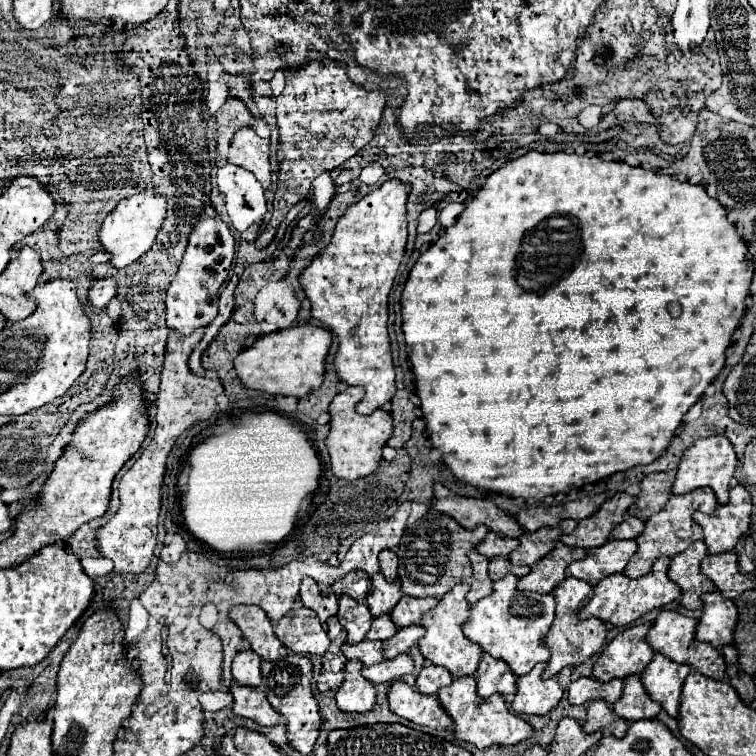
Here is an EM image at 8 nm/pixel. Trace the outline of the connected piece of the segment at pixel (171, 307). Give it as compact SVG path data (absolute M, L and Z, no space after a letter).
M202 218L194 226L180 270L172 280L166 296L166 324L170 332L192 334L198 328L208 326L218 314L218 290L226 282L234 262L234 236L228 224L218 218Z

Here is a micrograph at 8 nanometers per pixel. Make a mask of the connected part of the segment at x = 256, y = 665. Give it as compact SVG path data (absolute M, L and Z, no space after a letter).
M252 650L238 652L234 662L232 662L232 676L240 684L256 688L262 682L262 676L260 676L260 656L254 654Z

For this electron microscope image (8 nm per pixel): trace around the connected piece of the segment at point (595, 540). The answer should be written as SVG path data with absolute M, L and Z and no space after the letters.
M616 494L606 500L604 506L590 518L580 520L572 532L572 546L580 548L598 548L608 542L610 532L616 524L620 524L628 512L628 506L636 502L636 496Z

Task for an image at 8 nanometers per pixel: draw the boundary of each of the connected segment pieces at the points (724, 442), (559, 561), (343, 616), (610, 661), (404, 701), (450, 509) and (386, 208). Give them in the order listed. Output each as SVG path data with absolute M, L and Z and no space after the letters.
M726 436L700 438L684 452L684 456L680 460L676 480L674 480L674 486L672 486L672 494L686 494L686 492L692 492L696 488L710 486L714 490L714 494L716 494L716 500L720 504L724 504L724 502L728 502L730 480L734 476L736 466L738 466L738 458L736 458L736 452L734 452L732 444L730 444L730 440Z
M558 542L550 554L532 566L530 574L518 578L518 590L532 590L540 594L552 592L554 586L566 578L568 564L572 560L572 550Z
M340 596L338 618L340 618L344 630L348 632L348 644L356 644L356 642L364 640L366 632L372 624L370 610L364 604L352 600L350 596Z
M638 624L620 632L598 656L592 676L600 682L610 682L614 678L624 680L642 674L644 666L654 656L654 650L646 642L648 628L648 624Z
M402 680L392 682L388 690L388 704L390 710L414 724L430 726L434 730L444 730L452 726L452 720L440 710L440 702L436 702L436 696L420 694L416 688L408 686Z
M440 482L434 484L434 504L432 504L432 510L442 512L442 514L454 518L466 530L472 530L478 524L484 524L492 532L508 534L512 538L518 538L522 534L520 524L510 514L500 510L494 502L480 500L480 498L456 496L454 492L450 492Z
M394 178L350 206L340 218L328 248L316 256L300 276L304 292L312 302L312 316L338 338L340 346L334 366L340 380L366 390L358 406L360 414L372 414L396 394L396 374L386 324L388 294L408 238L406 194L406 186Z

